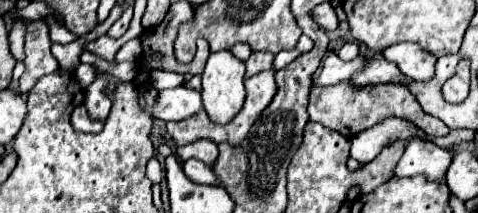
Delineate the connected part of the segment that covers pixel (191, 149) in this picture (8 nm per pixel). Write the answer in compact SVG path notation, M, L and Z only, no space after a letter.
M201 139L195 143L177 147L175 153L177 153L177 157L179 157L181 161L187 161L187 159L195 157L195 159L203 161L203 163L209 165L209 167L213 167L213 163L215 163L215 159L217 159L217 155L219 155L217 145L208 139Z

